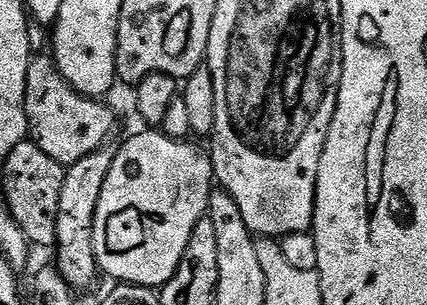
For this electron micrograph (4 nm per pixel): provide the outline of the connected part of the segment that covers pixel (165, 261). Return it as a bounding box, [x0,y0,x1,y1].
[93,131,215,289]

